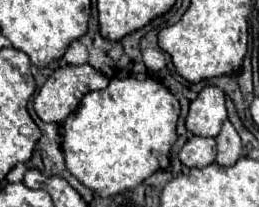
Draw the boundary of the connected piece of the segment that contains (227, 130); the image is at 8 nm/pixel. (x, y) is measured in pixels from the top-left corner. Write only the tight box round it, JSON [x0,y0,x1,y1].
[215,120,243,166]

